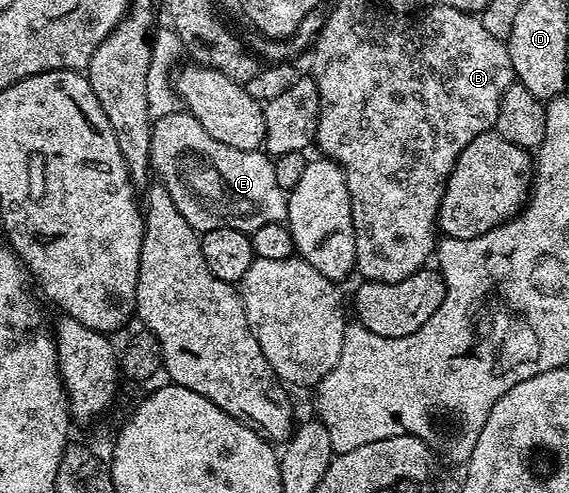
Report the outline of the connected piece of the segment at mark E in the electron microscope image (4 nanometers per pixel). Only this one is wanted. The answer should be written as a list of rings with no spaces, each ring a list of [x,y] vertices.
[[[173,111],[156,119],[149,155],[155,176],[160,176],[159,184],[170,191],[182,219],[198,231],[234,227],[250,235],[271,221],[288,220],[286,190],[278,187],[278,179],[274,179],[273,158],[264,151],[238,151],[218,143],[192,113]]]

